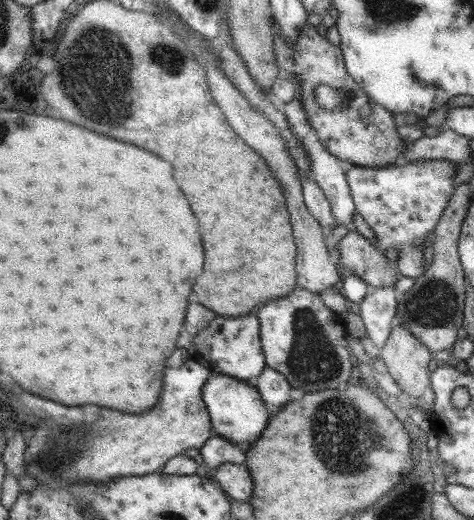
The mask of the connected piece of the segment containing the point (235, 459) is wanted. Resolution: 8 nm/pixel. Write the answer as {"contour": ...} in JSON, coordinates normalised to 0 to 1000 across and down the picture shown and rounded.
{"contour":[[[447,835],[420,865],[422,875],[426,875],[426,887],[439,896],[435,915],[445,921],[456,913],[464,894],[473,894],[473,890],[506,894],[519,887],[517,869],[500,854],[492,854],[492,850],[477,846],[462,835]]]}

